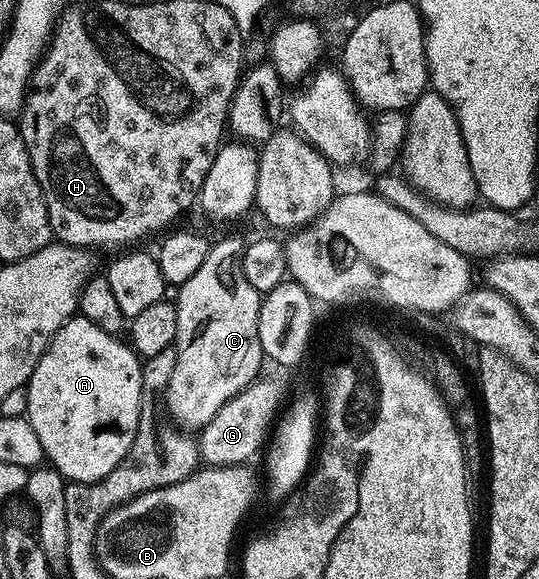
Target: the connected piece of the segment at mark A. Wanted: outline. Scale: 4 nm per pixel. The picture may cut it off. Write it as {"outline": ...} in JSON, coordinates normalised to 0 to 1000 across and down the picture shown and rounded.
{"outline":[[[148,544],[130,547],[128,556],[117,565],[109,565],[106,577],[91,587],[91,596],[80,606],[80,613],[69,623],[69,632],[61,636],[61,644],[54,651],[50,667],[54,674],[54,680],[50,682],[50,703],[54,710],[50,718],[58,737],[65,737],[65,751],[72,751],[72,765],[80,765],[80,779],[83,781],[89,801],[111,815],[117,826],[128,831],[182,831],[184,827],[191,827],[191,820],[199,820],[199,813],[206,813],[223,800],[228,786],[236,786],[236,779],[250,758],[254,743],[263,739],[265,734],[265,722],[258,710],[263,629],[263,618],[256,617],[223,580],[176,565],[176,558],[169,558],[169,551]]]}

